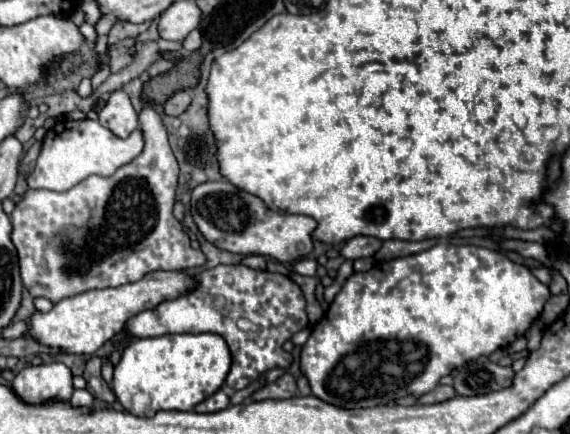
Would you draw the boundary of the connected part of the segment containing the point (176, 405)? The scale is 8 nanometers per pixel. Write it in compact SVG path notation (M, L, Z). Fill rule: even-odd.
M172 334L172 336L156 336L156 338L138 338L132 340L120 354L118 364L114 366L112 390L118 402L136 416L148 416L158 410L192 410L198 402L212 396L224 382L230 370L230 350L218 334ZM142 396L148 398L146 408L142 408Z

